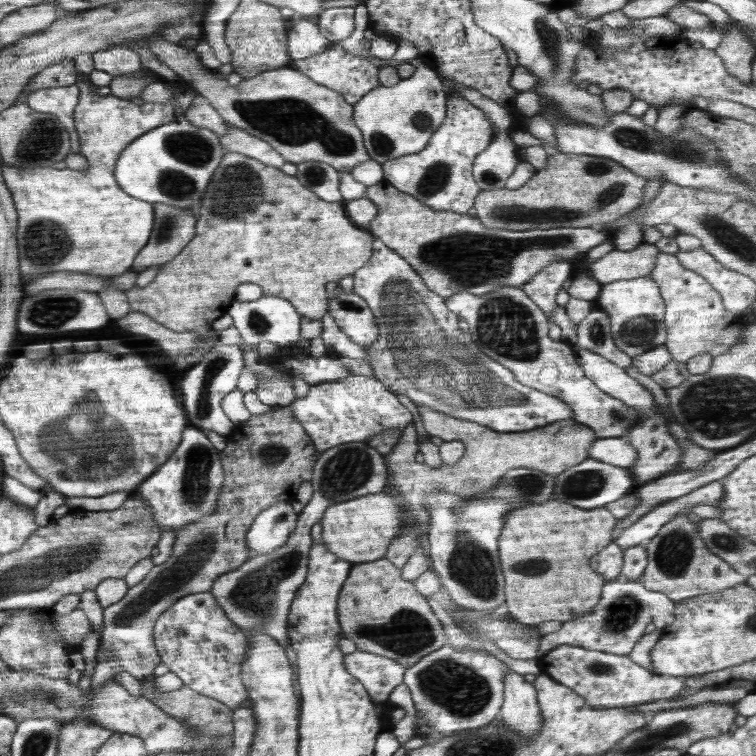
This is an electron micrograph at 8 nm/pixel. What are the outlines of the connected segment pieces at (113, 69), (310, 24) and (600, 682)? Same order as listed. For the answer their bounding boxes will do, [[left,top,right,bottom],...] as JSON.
[[92,45,146,77],[287,17,332,61],[538,644,689,707]]

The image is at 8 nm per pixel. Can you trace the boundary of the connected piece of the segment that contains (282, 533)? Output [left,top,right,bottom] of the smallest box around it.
[246,501,297,558]

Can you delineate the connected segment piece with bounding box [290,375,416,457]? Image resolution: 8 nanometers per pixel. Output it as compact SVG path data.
M350 375L344 379L324 381L310 386L303 398L295 398L290 407L290 414L302 424L306 434L310 436L316 456L334 446L348 442L370 441L372 436L386 430L400 430L414 424L414 414L398 401L396 395L374 377Z

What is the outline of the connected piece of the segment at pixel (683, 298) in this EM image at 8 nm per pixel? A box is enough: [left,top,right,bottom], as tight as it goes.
[649,249,751,363]

